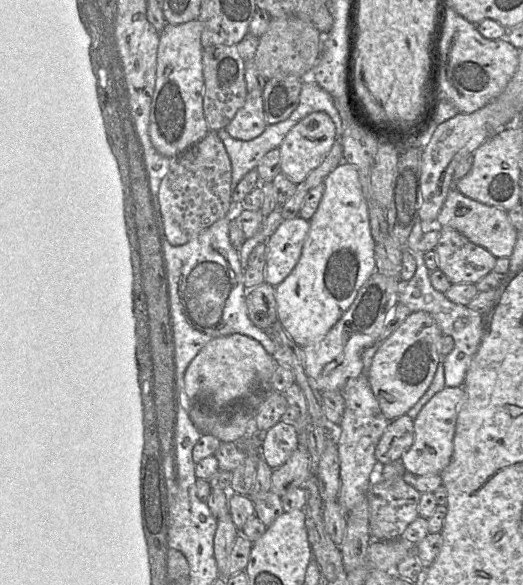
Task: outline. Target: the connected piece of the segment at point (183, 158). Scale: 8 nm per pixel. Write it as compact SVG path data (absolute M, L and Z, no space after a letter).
M209 131L201 140L171 158L169 170L160 184L158 202L154 203L157 221L160 221L161 210L165 235L171 245L188 243L203 230L231 214L231 176L231 161L216 131Z

